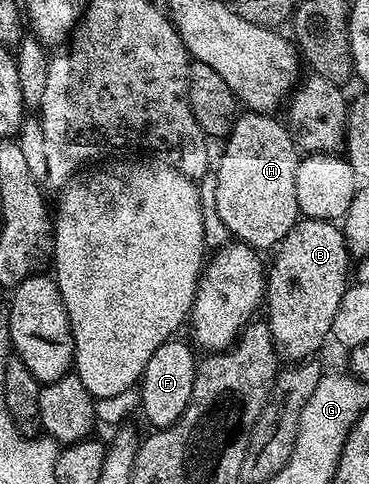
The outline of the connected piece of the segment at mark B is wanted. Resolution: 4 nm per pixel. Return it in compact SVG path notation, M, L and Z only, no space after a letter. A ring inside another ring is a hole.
M301 217L283 237L275 254L273 264L267 267L265 289L269 332L282 360L305 361L316 356L313 354L332 336L335 313L351 279L345 232L332 219Z

